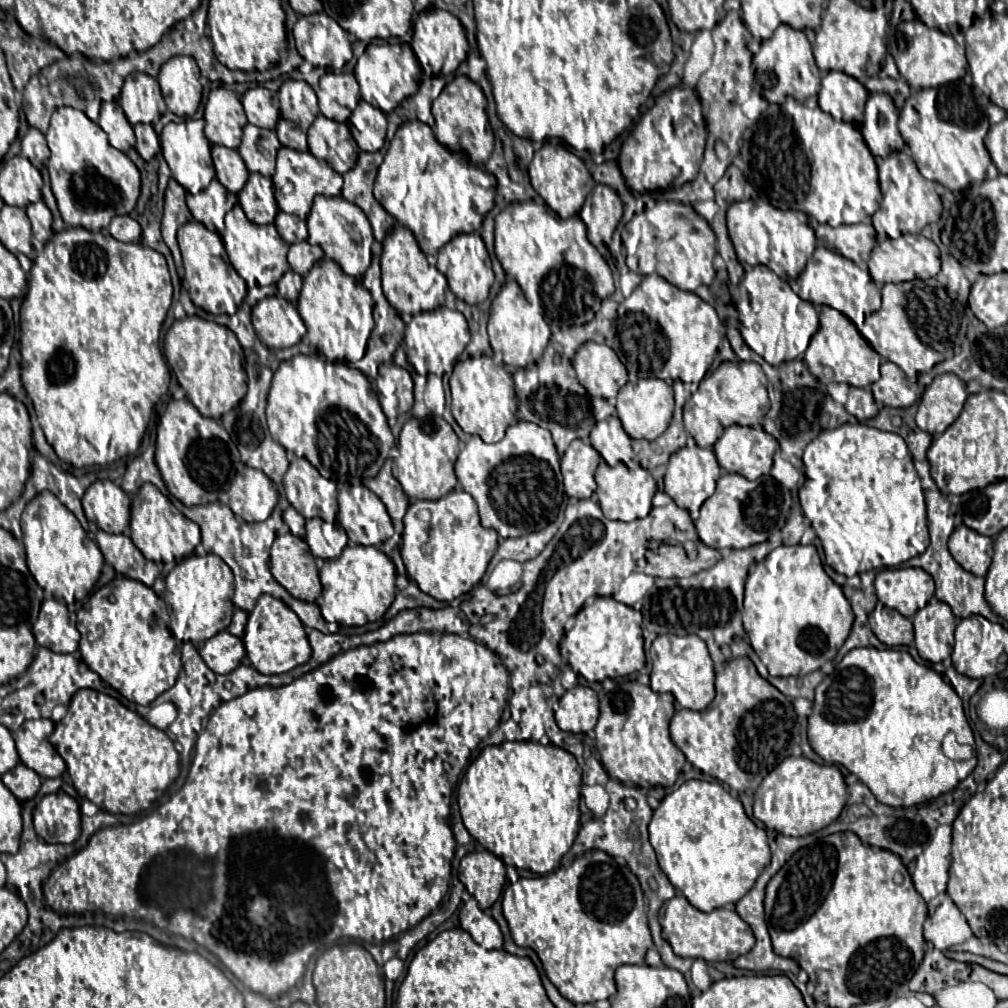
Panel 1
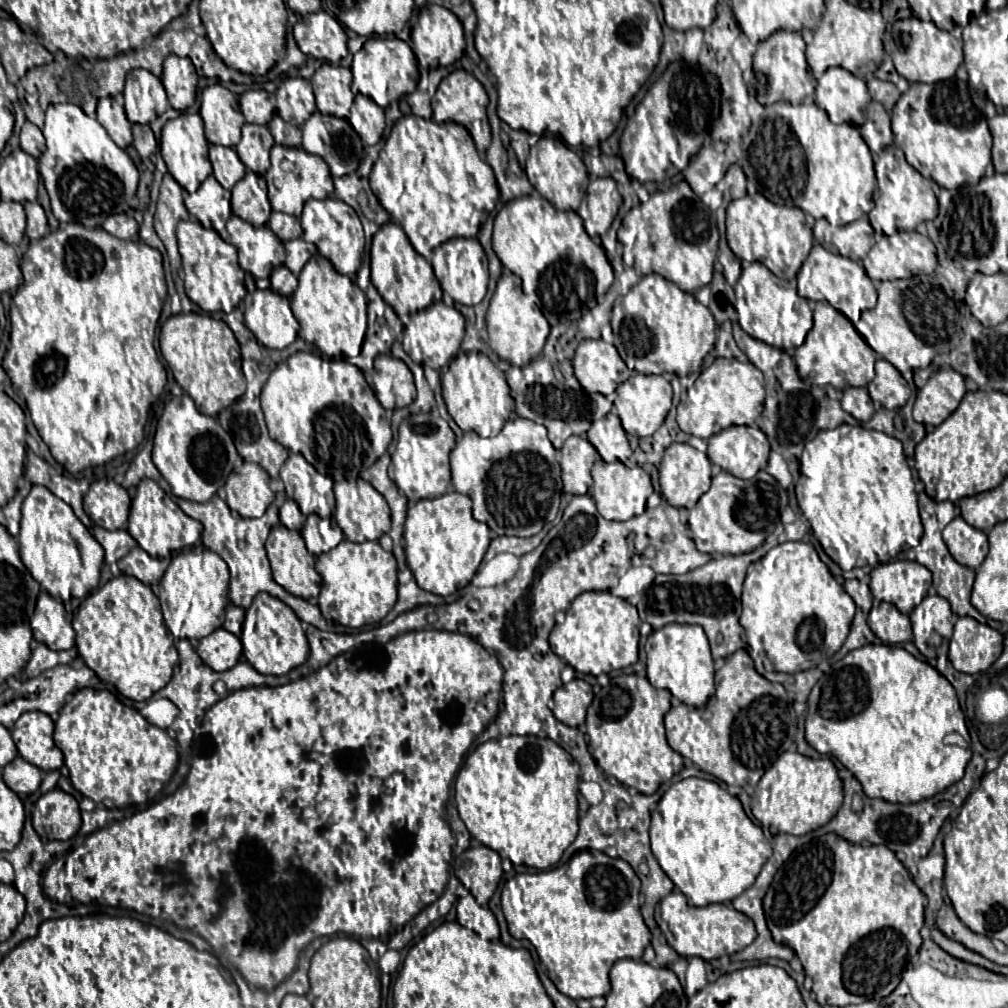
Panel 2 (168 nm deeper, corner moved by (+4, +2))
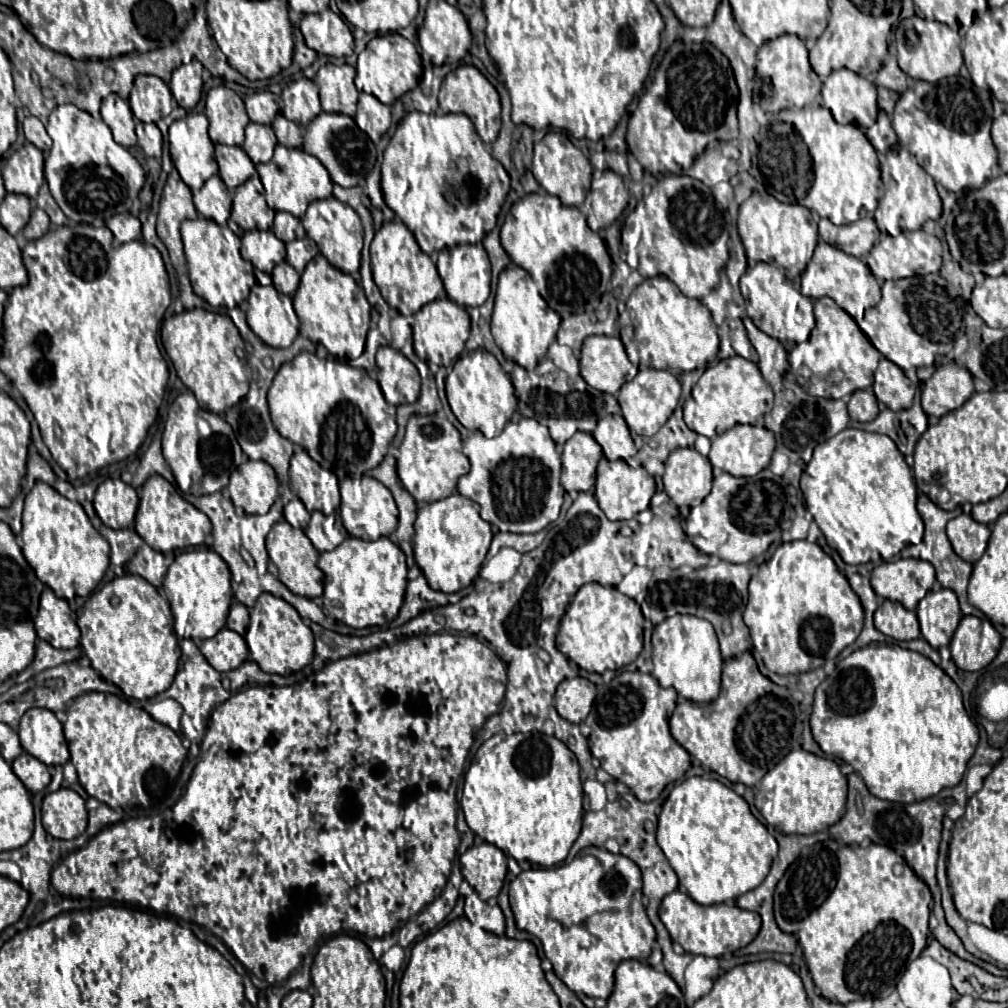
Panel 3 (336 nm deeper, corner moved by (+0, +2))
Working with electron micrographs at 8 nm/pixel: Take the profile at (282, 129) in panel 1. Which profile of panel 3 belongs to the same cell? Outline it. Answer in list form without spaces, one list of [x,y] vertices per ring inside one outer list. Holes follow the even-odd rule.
[[[276,115],[274,123],[272,123],[272,129],[274,129],[280,145],[284,145],[284,147],[302,147],[302,127],[300,125],[288,121],[282,115]]]

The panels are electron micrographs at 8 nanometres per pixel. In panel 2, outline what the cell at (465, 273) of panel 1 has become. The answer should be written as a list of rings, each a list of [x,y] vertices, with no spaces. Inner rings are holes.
[[[450,239],[434,249],[432,257],[434,273],[442,285],[442,289],[462,305],[478,305],[488,287],[488,259],[482,251],[482,245],[476,239]]]

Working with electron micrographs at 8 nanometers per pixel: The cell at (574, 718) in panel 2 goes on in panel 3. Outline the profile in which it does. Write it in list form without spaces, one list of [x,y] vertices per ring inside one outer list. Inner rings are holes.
[[[584,677],[564,679],[554,695],[554,707],[558,715],[570,723],[582,723],[594,703],[596,685]]]

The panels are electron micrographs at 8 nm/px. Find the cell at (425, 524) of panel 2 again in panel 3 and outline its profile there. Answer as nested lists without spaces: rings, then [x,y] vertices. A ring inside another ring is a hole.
[[[452,493],[446,499],[428,503],[418,509],[418,519],[414,523],[414,557],[422,569],[430,589],[442,593],[456,593],[478,577],[480,565],[488,553],[492,541],[492,527],[480,517],[480,507],[460,495]]]

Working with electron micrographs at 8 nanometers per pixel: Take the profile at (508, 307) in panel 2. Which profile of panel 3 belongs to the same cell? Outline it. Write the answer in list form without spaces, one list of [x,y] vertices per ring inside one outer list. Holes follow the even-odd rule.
[[[516,265],[506,267],[506,271],[502,271],[498,279],[492,313],[492,335],[502,353],[508,359],[516,361],[520,367],[524,367],[526,371],[532,371],[538,365],[538,361],[546,355],[548,345],[556,339],[558,325],[560,317],[554,311],[550,311],[530,275]]]

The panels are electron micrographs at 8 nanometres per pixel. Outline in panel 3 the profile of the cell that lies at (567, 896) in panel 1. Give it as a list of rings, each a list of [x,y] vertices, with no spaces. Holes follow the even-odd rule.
[[[588,847],[578,855],[580,857],[574,857],[570,863],[560,867],[522,871],[508,887],[510,907],[516,927],[540,939],[544,955],[550,959],[554,973],[566,983],[570,991],[608,999],[614,989],[612,975],[616,965],[624,959],[646,961],[656,941],[656,931],[642,905],[642,875],[634,861],[600,847]]]

